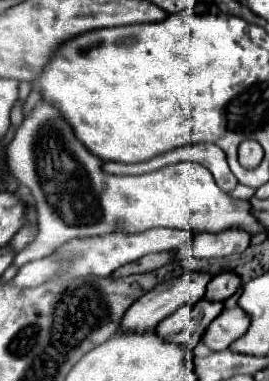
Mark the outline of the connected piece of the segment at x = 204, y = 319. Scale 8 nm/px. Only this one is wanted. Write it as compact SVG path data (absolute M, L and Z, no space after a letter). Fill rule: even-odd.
M199 300L195 306L181 306L171 316L159 322L155 334L171 344L181 344L187 350L195 350L201 340L201 334L209 326L209 322L219 316L223 310L221 302Z

